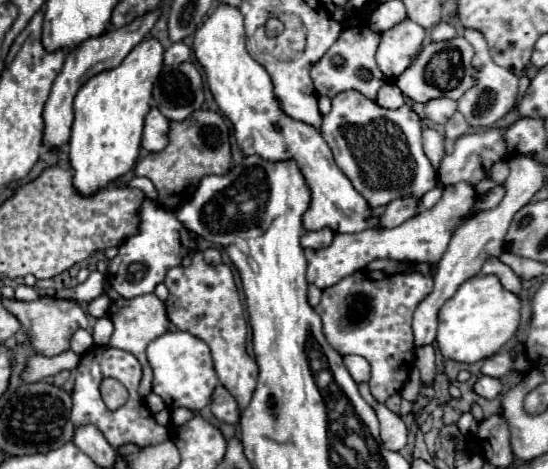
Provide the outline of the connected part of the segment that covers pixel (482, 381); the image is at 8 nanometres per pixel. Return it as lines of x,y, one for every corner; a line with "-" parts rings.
480,377
474,385
474,393
478,393
484,399
494,399
496,395
500,395
502,391
502,383
494,377

